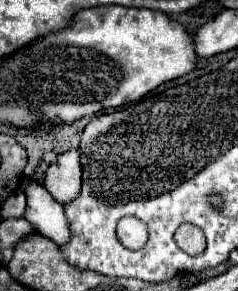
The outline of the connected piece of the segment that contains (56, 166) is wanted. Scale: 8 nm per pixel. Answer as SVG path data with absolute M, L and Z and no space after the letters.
M70 149L58 155L58 161L52 163L46 171L44 187L62 205L68 205L78 197L82 187L82 165L78 149Z

